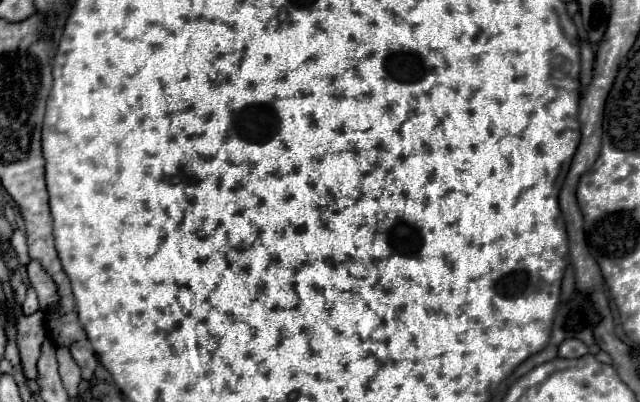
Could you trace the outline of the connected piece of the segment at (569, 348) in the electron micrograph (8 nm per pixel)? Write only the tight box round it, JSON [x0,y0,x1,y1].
[558,339,588,359]

